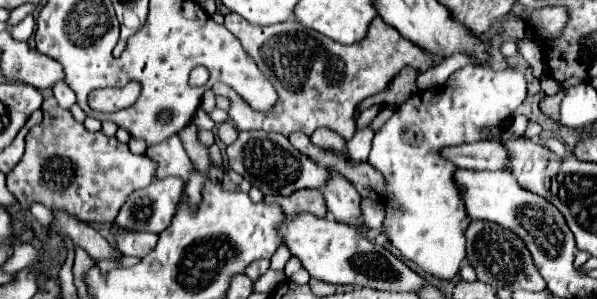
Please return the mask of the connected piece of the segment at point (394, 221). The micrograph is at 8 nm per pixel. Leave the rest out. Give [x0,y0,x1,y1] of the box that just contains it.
[368,66,526,282]

